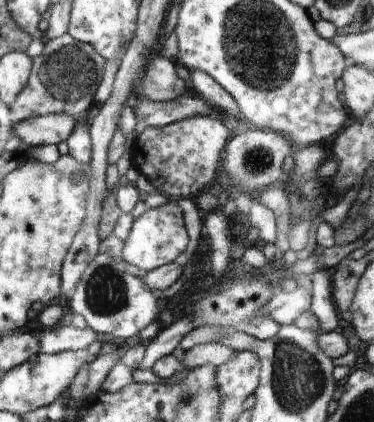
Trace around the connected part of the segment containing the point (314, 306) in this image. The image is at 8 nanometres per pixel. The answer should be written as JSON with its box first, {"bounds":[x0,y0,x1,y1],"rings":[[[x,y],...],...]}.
{"bounds":[309,269,343,333],"rings":[[[318,269],[309,275],[312,281],[309,310],[316,316],[322,333],[338,331],[343,326],[341,313],[332,295],[332,284],[325,269]]]}

